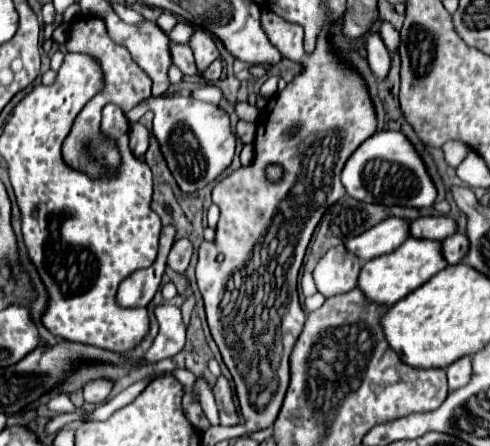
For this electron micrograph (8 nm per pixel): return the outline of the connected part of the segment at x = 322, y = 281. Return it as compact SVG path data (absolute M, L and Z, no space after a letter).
M338 245L318 261L314 269L316 287L324 297L346 293L356 287L360 269L358 257L346 253L344 245Z

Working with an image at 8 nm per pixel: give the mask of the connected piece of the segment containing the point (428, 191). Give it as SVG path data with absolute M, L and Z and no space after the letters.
M378 131L368 137L346 161L342 169L342 185L346 193L358 201L380 203L380 205L408 205L408 207L430 207L436 199L436 189L426 173L426 167L410 141L398 131Z

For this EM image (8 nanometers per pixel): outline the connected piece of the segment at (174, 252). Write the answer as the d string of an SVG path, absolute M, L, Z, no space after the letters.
M178 239L170 249L168 267L178 271L178 273L186 273L190 259L192 259L192 253L194 253L194 247L192 247L190 239Z

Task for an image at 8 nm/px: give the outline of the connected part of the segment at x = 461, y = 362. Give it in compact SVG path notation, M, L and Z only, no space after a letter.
M462 357L458 361L454 361L452 365L446 367L446 375L448 375L448 391L452 393L454 389L460 389L462 385L466 385L466 381L470 381L470 357Z

